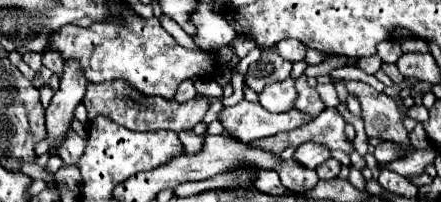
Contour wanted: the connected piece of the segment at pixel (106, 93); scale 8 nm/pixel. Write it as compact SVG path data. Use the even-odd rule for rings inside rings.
M105 81L105 83L89 83L87 85L87 93L83 97L83 105L87 107L89 113L89 121L93 121L95 117L107 117L127 129L133 131L157 131L157 129L169 129L175 133L181 131L189 131L193 129L207 111L207 99L205 97L197 97L185 103L179 103L175 99L165 99L165 97L145 97L143 93L139 93L139 89L135 89L133 85L129 85L127 81Z

